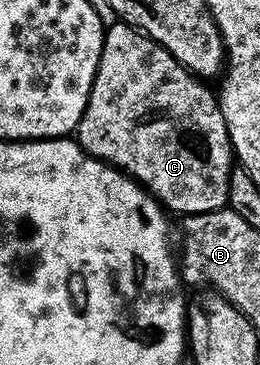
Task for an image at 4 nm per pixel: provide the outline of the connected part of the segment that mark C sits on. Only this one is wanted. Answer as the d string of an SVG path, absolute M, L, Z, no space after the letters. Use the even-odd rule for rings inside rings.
M117 22L104 33L104 49L100 55L100 65L96 71L94 86L90 90L90 98L86 102L86 110L74 133L75 139L84 151L89 152L94 158L103 160L104 163L119 168L127 176L131 176L141 188L151 192L169 213L180 212L179 214L184 216L193 216L210 210L218 210L228 203L228 183L231 181L234 169L234 153L232 140L228 136L228 127L222 118L222 110L217 97L213 89L211 92L204 84L207 83L201 82L188 69L183 68L164 47L144 35L139 28L131 28L128 24Z

